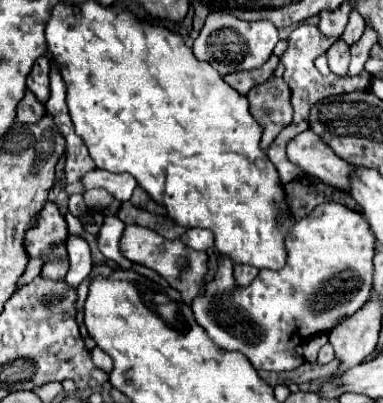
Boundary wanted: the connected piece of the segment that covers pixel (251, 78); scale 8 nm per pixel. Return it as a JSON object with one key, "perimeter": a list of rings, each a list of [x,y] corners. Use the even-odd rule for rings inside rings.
{"perimeter":[[[271,56],[271,58],[267,60],[267,64],[263,64],[261,68],[255,68],[255,70],[249,70],[249,72],[227,74],[227,76],[225,76],[225,82],[227,82],[229,86],[233,86],[235,90],[239,90],[241,94],[247,95],[253,86],[263,84],[263,82],[275,72],[277,64],[279,64],[279,58],[277,58],[277,56]]]}

